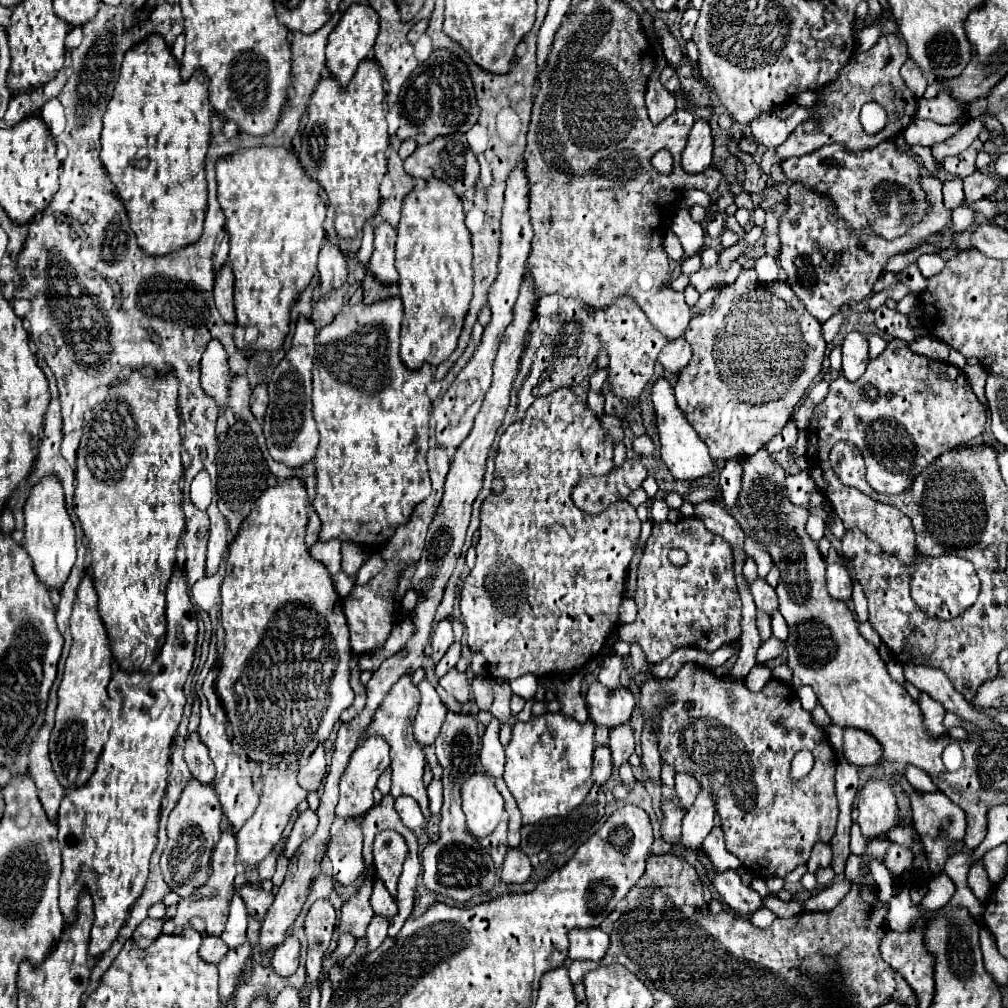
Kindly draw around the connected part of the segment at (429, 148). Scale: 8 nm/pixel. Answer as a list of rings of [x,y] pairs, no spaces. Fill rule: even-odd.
[[[464,134],[438,136],[438,140],[432,140],[430,144],[424,144],[424,146],[418,146],[414,150],[414,154],[404,160],[404,168],[414,178],[422,178],[422,180],[438,178],[438,180],[446,182],[448,186],[454,188],[456,196],[460,196],[460,198],[464,196],[464,192],[476,188],[478,180],[480,180],[480,164],[476,160],[476,156],[472,154]]]

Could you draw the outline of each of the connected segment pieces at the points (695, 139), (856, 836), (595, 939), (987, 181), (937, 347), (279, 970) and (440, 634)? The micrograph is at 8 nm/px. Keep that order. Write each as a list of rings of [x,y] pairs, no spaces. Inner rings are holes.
[[[696,120],[688,146],[682,154],[682,168],[686,174],[700,174],[712,164],[712,150],[714,150],[714,138],[712,128],[706,120]]]
[[[852,824],[852,842],[850,842],[852,854],[864,856],[864,854],[866,854],[866,846],[868,846],[868,840],[864,838],[860,826],[858,826],[858,824]]]
[[[574,928],[570,932],[570,960],[602,960],[608,950],[608,934],[602,928]]]
[[[974,172],[966,178],[962,178],[962,182],[964,182],[966,204],[978,202],[982,198],[990,198],[1000,188],[1000,178],[996,178],[992,174],[986,174],[986,172]]]
[[[918,336],[914,342],[906,342],[908,348],[916,354],[922,354],[922,356],[928,356],[928,358],[934,358],[934,360],[940,360],[940,362],[948,362],[948,352],[950,352],[950,346],[944,344],[944,342],[938,342],[938,340],[932,340],[930,336]]]
[[[288,936],[282,944],[276,946],[272,956],[274,972],[280,976],[292,976],[300,962],[300,940],[294,936]]]
[[[442,620],[442,622],[436,626],[434,638],[432,638],[432,660],[434,660],[434,664],[440,662],[440,658],[446,654],[446,650],[450,648],[452,642],[454,642],[452,624],[450,624],[450,620]]]

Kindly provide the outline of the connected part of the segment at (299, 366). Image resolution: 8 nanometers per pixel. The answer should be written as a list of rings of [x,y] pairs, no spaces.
[[[300,318],[296,324],[296,334],[292,340],[292,348],[286,358],[274,368],[272,378],[268,382],[270,402],[264,416],[264,438],[270,456],[276,462],[282,462],[290,468],[300,468],[314,460],[318,448],[318,428],[312,416],[312,358],[316,348],[316,328],[310,320]]]

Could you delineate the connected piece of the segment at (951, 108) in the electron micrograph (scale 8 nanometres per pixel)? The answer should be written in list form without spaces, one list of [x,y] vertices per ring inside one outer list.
[[[936,96],[936,98],[920,98],[918,100],[918,118],[926,118],[938,124],[950,124],[952,120],[956,120],[962,112],[966,112],[968,106],[966,104],[954,104],[952,100],[946,100],[946,96]]]

